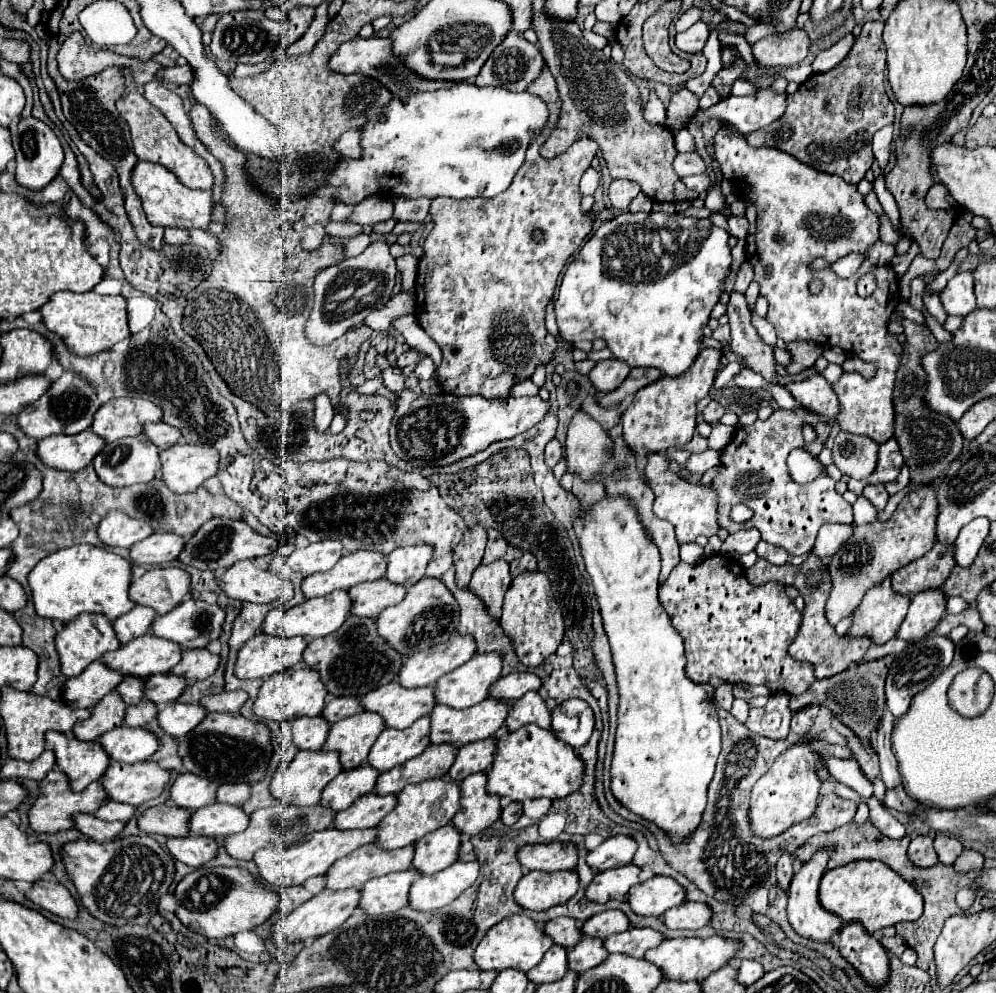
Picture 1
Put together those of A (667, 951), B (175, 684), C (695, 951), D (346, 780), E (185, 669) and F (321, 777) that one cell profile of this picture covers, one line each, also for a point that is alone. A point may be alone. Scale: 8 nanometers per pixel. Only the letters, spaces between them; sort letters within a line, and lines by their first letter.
A C
B
D
E
F

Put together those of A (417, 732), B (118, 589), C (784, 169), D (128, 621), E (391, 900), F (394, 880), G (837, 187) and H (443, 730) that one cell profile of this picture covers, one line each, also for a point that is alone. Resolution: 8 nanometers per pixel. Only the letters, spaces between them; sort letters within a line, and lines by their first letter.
A
B
C G
D
E F
H

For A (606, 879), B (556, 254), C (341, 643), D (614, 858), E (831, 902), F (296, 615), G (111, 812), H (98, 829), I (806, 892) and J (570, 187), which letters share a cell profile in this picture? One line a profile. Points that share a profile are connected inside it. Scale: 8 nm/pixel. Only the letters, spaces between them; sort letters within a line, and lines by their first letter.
A
B J
C
D
E
F
G
H
I

